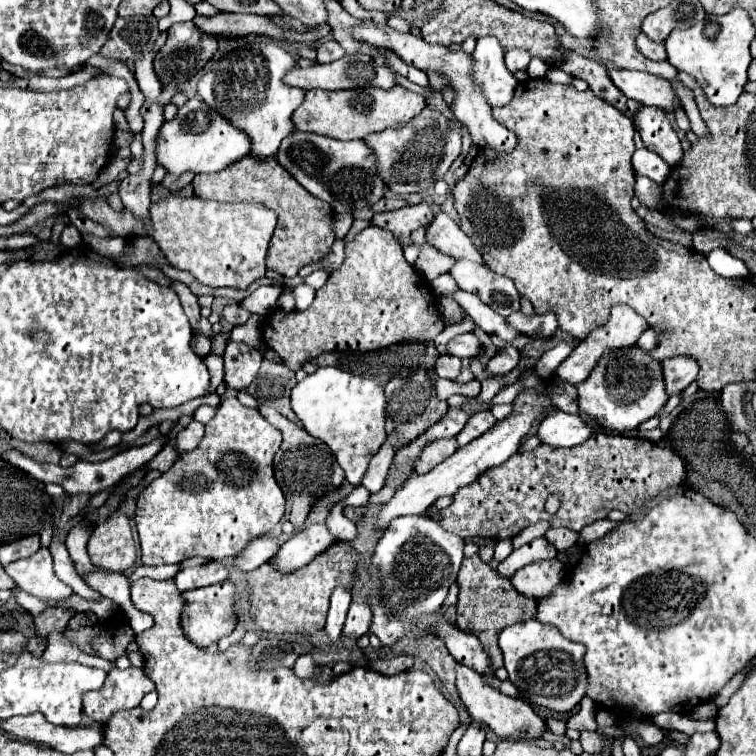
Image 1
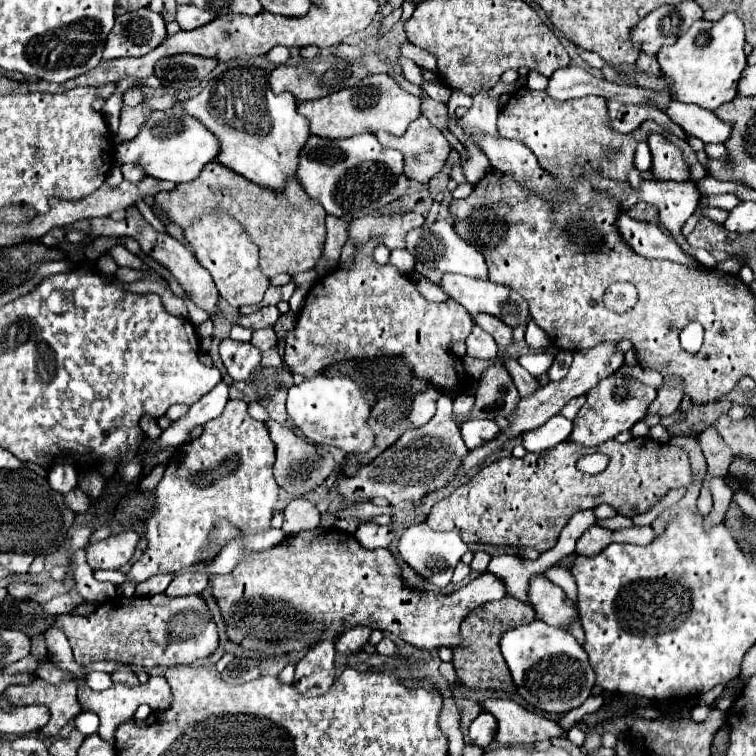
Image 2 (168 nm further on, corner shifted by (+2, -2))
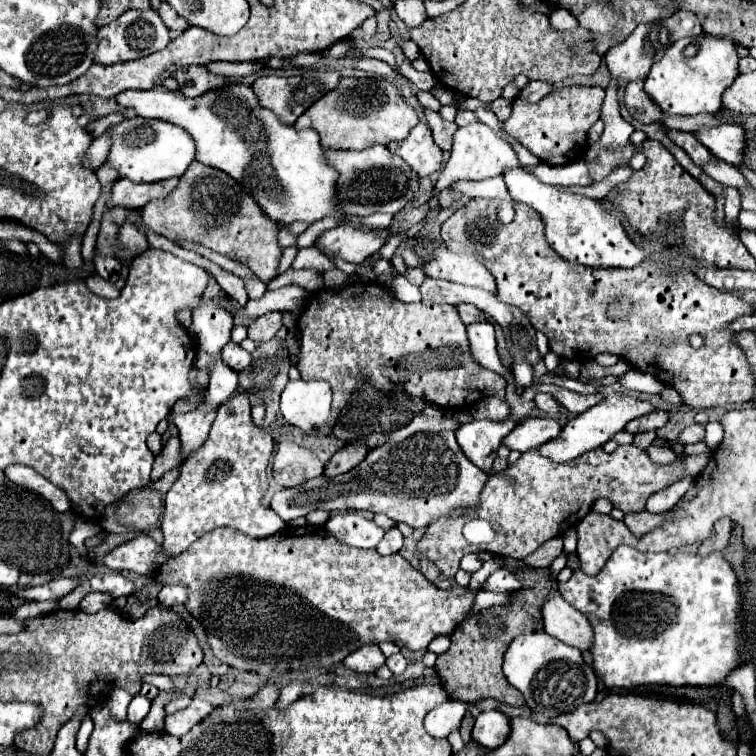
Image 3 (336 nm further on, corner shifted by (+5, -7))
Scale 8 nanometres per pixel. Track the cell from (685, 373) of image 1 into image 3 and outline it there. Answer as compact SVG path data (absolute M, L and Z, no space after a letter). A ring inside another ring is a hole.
M660 410L660 412L652 412L652 414L646 414L646 416L640 416L632 422L628 422L624 430L630 434L638 434L638 432L646 432L646 430L658 430L666 422L668 422L668 412Z

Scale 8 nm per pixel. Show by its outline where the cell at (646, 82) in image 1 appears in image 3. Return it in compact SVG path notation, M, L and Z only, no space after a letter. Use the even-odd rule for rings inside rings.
M724 124L718 128L702 128L696 132L696 138L720 160L742 166L744 162L744 128L738 124Z

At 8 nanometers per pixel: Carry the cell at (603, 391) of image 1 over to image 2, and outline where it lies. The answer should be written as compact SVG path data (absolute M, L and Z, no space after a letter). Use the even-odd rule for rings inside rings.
M615 373L615 375L609 375L607 379L599 381L591 391L587 391L585 397L587 397L585 405L573 419L575 427L571 433L571 441L593 447L607 439L615 439L615 435L619 435L625 429L631 429L637 421L641 421L647 415L651 401L655 399L655 389L633 377Z

